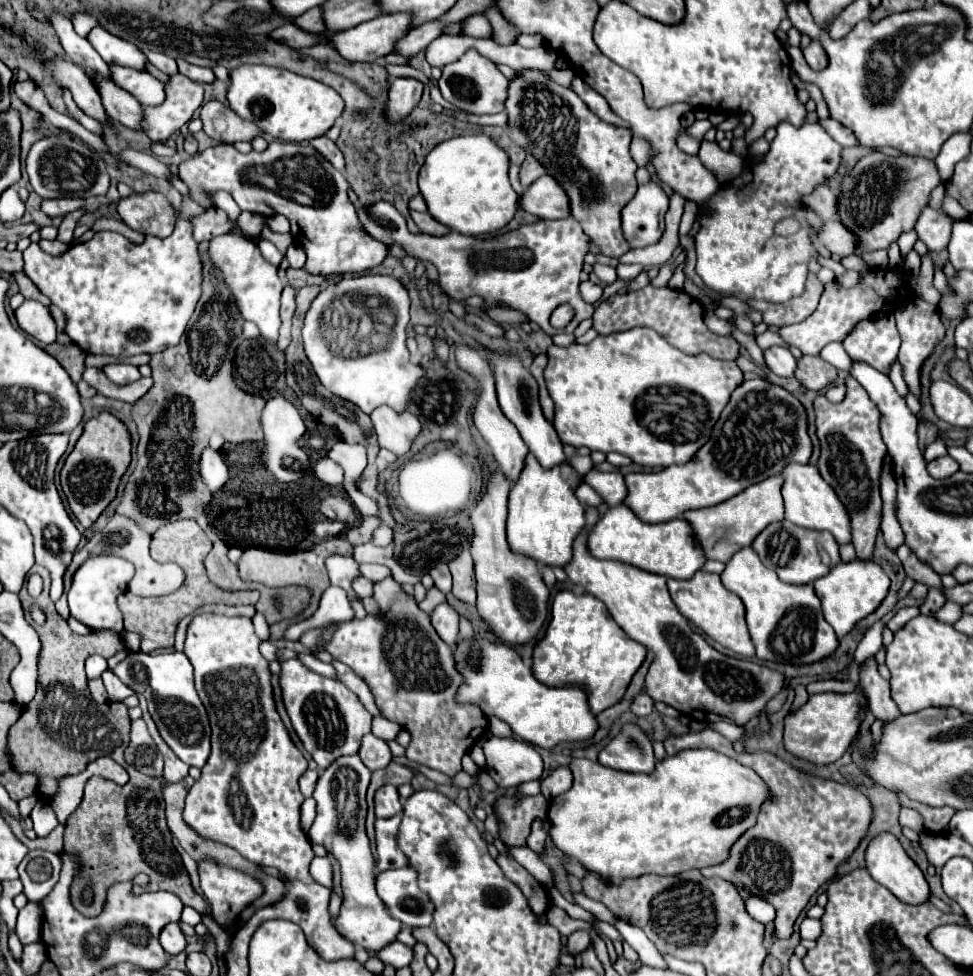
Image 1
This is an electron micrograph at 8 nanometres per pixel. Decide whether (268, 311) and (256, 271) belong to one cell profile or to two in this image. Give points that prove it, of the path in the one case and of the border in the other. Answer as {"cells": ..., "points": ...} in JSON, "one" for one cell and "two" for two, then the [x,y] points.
{"cells":"one","points":[[260,294]]}

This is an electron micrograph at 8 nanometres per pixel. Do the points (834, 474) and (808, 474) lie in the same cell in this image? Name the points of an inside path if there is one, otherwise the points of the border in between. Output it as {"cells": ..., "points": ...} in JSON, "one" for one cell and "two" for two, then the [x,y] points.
{"cells":"two","points":[[817,466],[822,479],[832,486],[838,499],[844,504],[845,510],[848,512],[849,526],[851,526],[851,542]]}

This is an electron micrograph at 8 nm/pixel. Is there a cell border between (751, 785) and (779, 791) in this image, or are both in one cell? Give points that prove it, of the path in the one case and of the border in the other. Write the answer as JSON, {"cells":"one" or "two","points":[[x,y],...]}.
{"cells":"two","points":[[726,755],[735,759],[738,763],[753,769],[762,778],[765,786],[768,786],[769,797],[761,804],[757,814],[757,821],[753,826]]}

